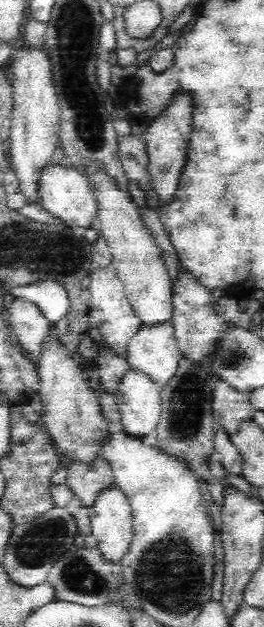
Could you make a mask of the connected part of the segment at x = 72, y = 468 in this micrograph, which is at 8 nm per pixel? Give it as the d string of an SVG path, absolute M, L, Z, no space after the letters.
M99 456L95 460L95 468L89 472L81 464L67 464L67 484L71 486L71 492L83 502L83 506L91 508L97 498L103 492L109 492L111 488L117 488L113 464Z

